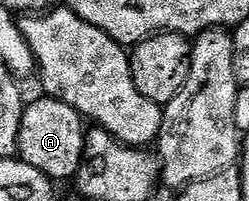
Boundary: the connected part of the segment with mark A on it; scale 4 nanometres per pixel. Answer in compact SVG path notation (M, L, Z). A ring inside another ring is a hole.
M41 97L25 104L18 148L22 162L40 169L51 181L73 180L86 158L87 120L63 99Z

